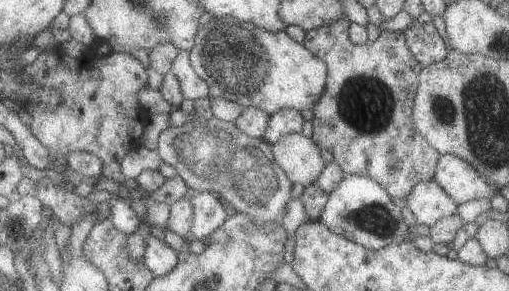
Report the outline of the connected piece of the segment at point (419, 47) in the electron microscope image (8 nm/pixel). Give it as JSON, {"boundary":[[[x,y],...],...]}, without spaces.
{"boundary":[[[415,19],[404,34],[413,57],[423,67],[442,62],[447,57],[447,46],[432,23],[421,24]]]}

